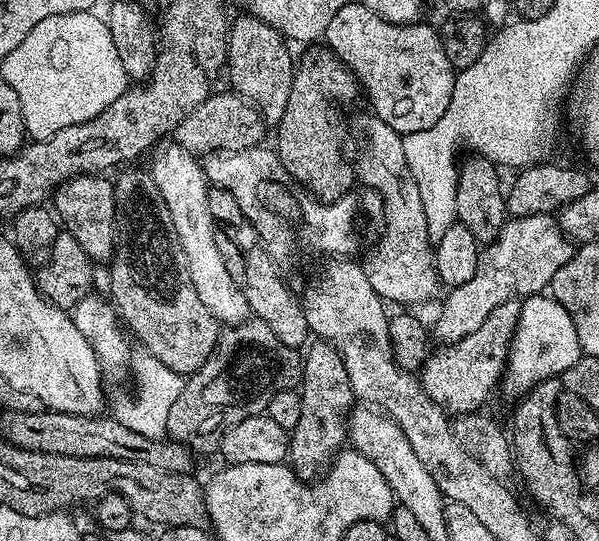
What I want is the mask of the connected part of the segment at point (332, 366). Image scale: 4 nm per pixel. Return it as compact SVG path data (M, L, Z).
M327 340L313 341L308 343L303 354L299 383L299 424L295 424L295 428L289 434L287 455L292 470L302 480L316 479L333 461L338 451L346 445L347 415L355 400L353 389L347 380L347 368L343 368L343 360L337 347Z

